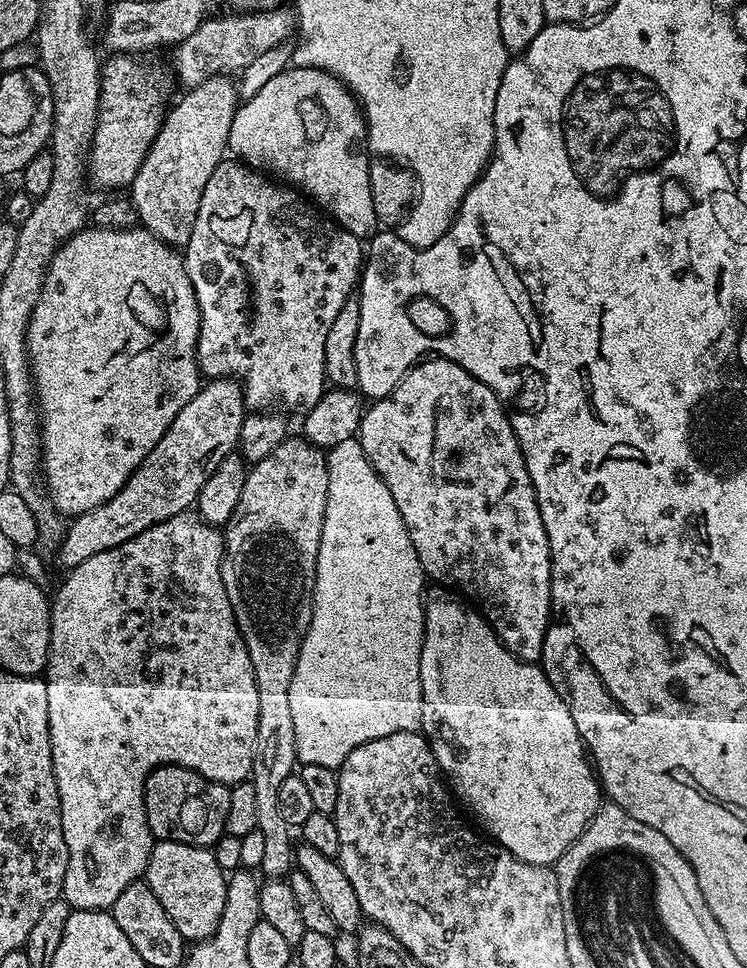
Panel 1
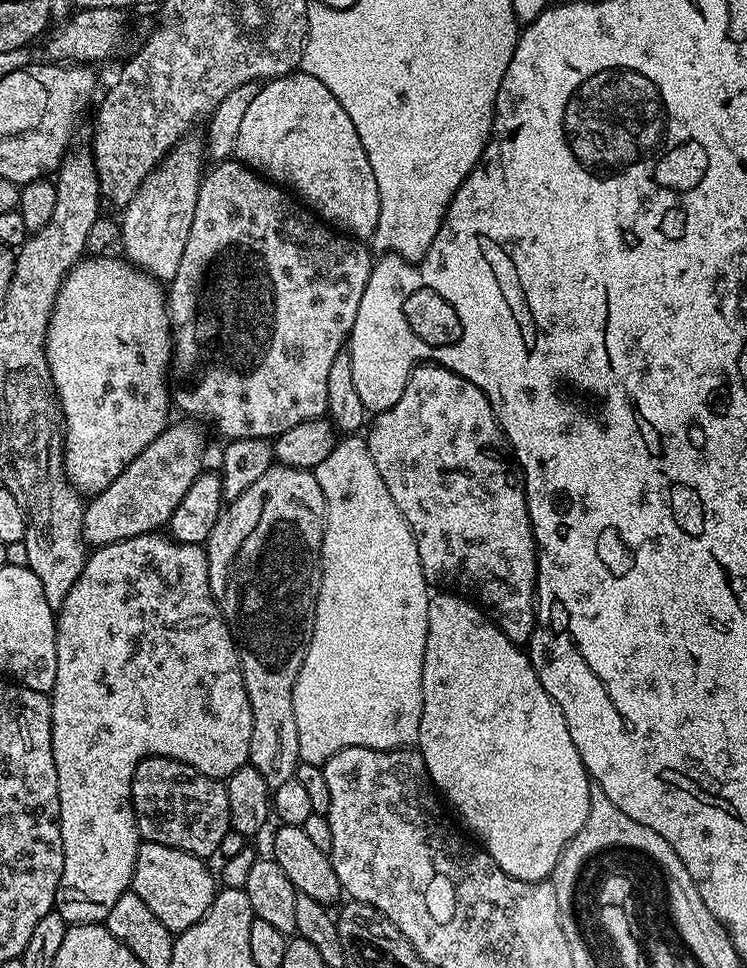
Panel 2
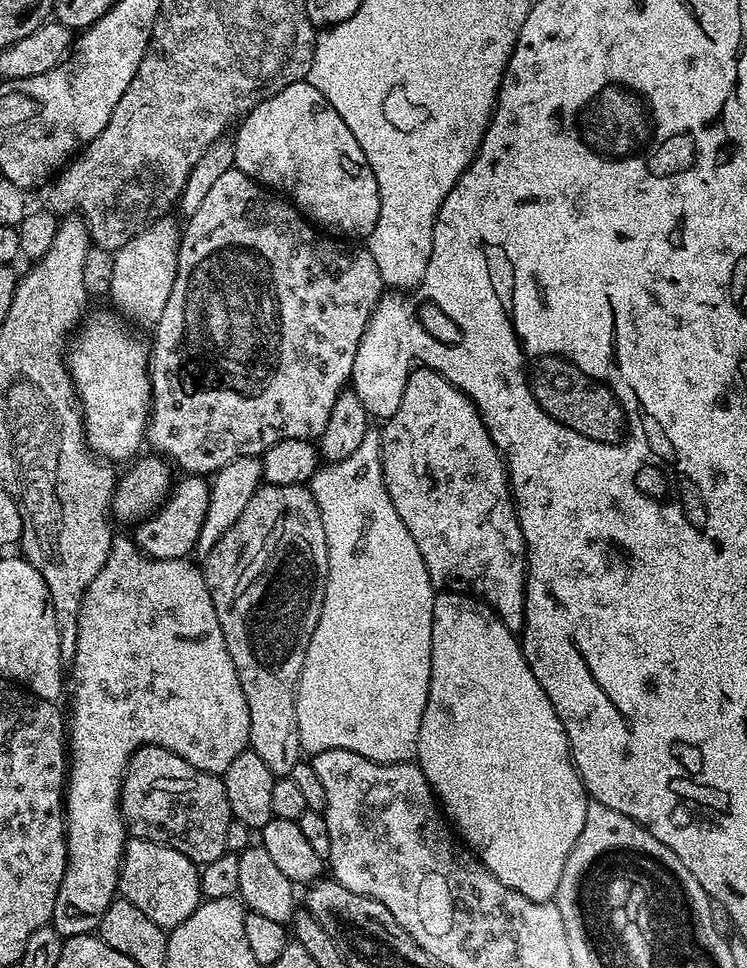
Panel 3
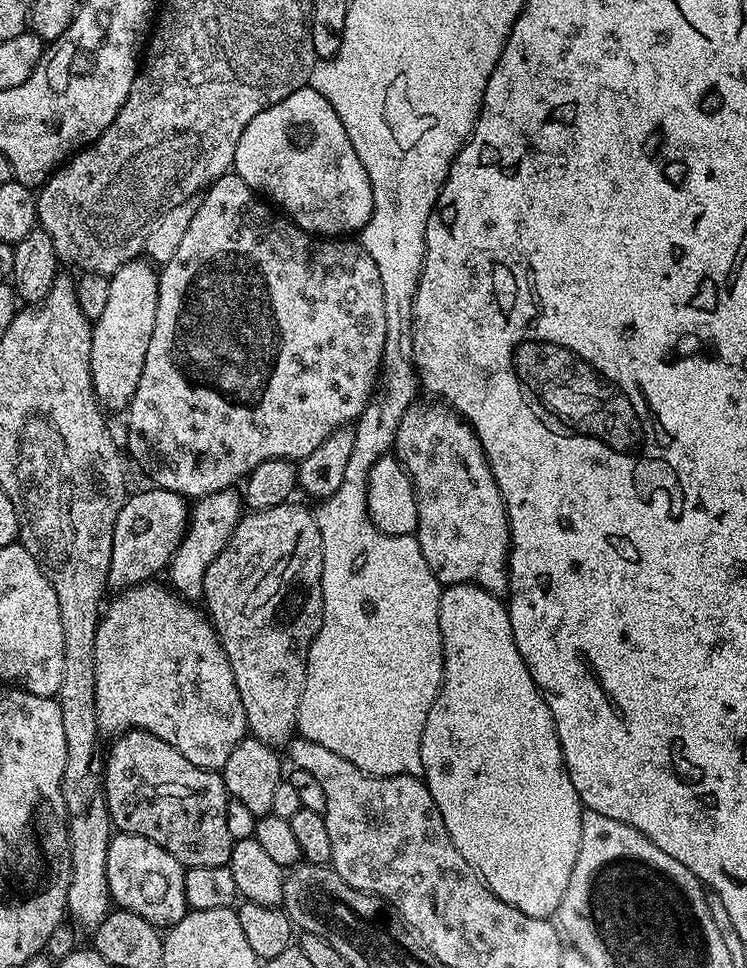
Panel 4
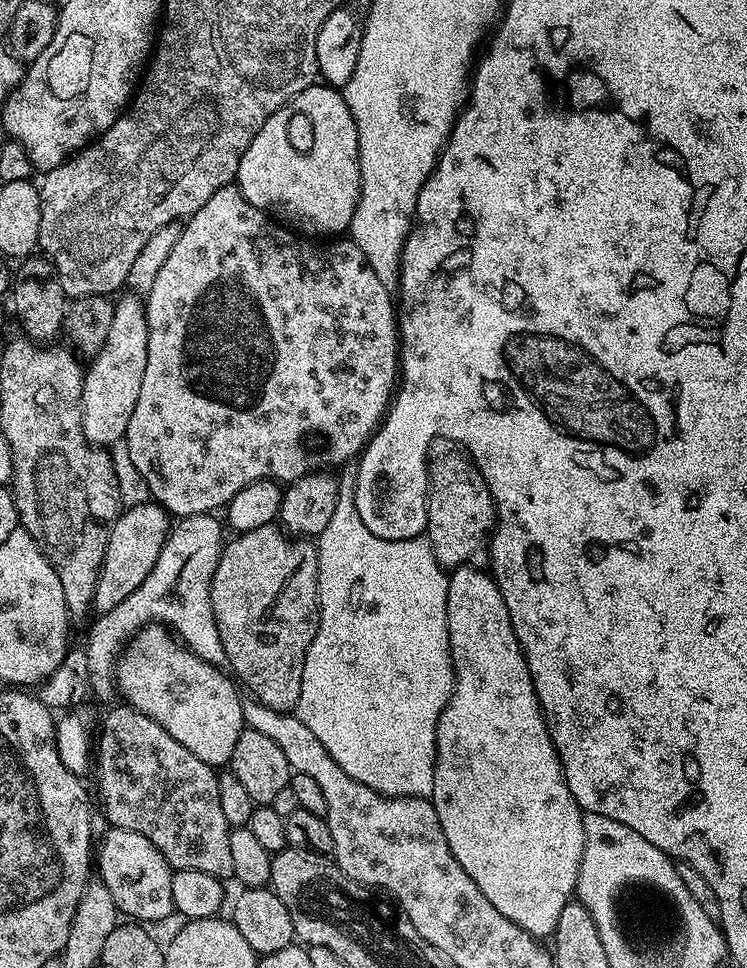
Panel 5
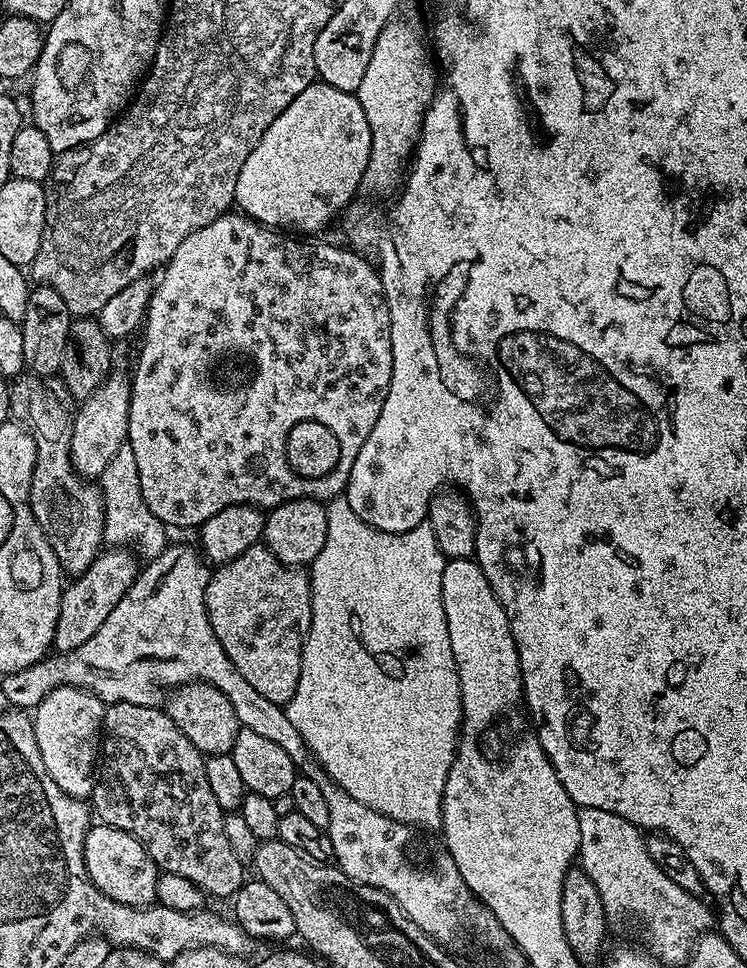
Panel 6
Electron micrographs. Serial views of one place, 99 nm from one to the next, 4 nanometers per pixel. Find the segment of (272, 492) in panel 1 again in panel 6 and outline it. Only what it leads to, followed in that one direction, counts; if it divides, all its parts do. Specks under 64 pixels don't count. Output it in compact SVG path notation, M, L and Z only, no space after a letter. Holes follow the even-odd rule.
M263 543L255 544L228 564L221 564L209 575L206 586L206 614L222 650L234 662L238 674L258 690L258 694L270 698L270 702L286 706L298 690L298 674L302 666L304 636L312 621L312 578L303 567L291 568L278 562Z

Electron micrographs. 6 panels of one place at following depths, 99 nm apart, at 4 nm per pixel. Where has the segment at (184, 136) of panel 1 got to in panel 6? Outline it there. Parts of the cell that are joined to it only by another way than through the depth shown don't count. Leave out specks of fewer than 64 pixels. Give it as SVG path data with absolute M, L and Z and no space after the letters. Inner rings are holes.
M113 370L94 390L94 394L75 409L72 418L72 437L70 438L70 458L77 472L85 478L98 478L117 453L118 448L128 439L130 422L130 394L132 378L126 371Z

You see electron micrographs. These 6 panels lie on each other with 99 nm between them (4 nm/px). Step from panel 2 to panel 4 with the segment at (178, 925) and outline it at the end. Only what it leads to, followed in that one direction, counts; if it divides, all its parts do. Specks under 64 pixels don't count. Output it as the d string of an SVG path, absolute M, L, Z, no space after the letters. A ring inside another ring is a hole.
M116 832L108 844L106 854L106 878L108 879L108 894L111 903L116 908L124 908L128 912L138 914L138 918L146 918L155 928L167 930L173 928L190 910L186 902L186 886L184 885L185 867L162 846L150 842L141 836L129 832Z

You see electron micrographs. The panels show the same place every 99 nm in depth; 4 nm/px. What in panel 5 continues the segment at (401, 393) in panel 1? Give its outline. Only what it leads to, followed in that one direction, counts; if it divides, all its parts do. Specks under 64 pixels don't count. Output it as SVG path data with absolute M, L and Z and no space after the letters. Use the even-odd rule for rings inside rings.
M459 455L433 459L428 469L426 539L445 570L483 565L490 556L490 533L496 522L496 507L482 474L467 455Z

